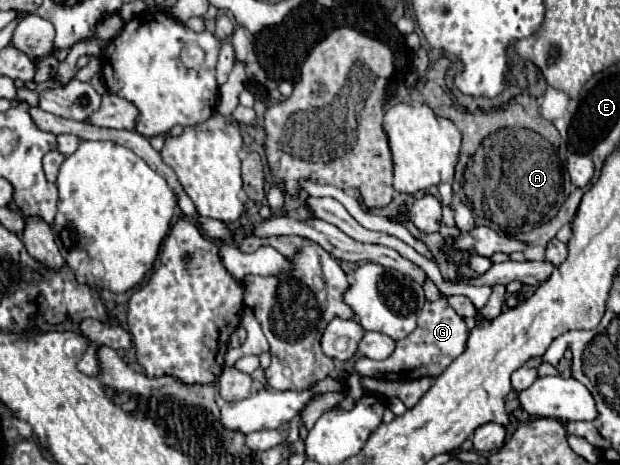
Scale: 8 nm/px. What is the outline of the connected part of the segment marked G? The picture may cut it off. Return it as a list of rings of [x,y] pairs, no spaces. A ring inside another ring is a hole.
[[[441,296],[437,302],[425,302],[419,318],[417,328],[405,338],[397,342],[395,352],[387,360],[371,360],[371,358],[359,358],[355,360],[353,372],[377,378],[377,380],[415,380],[415,378],[437,378],[449,362],[453,362],[457,356],[465,352],[469,338],[469,328],[465,320],[449,306],[447,296]]]

